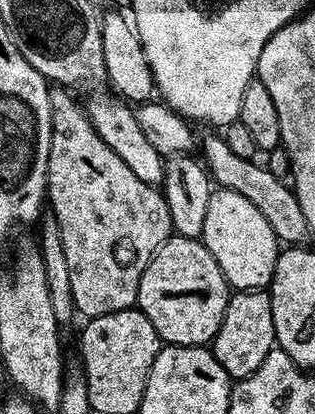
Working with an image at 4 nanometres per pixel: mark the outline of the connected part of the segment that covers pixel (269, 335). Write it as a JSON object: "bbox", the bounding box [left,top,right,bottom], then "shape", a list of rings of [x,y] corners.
{"bbox":[211,289,275,380],"shape":[[[268,289],[238,290],[230,293],[227,312],[223,312],[223,324],[211,343],[215,360],[223,364],[230,379],[240,380],[251,376],[259,364],[263,364],[267,352],[275,348],[275,320],[271,320],[271,296]]]}

